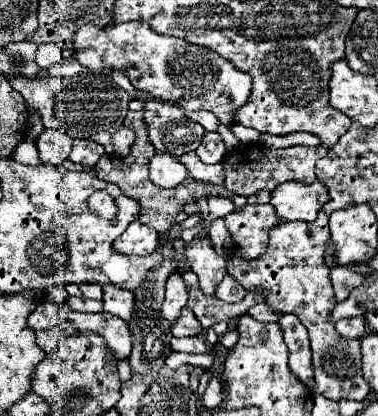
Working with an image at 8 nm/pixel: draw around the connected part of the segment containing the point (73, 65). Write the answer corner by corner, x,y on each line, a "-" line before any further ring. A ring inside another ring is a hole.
70,58
70,60
64,60
62,64
52,66
52,68
48,70
48,76
58,76
58,78
62,78
62,76
74,76
74,74
78,74
80,70
82,70
82,66
80,66
74,58

